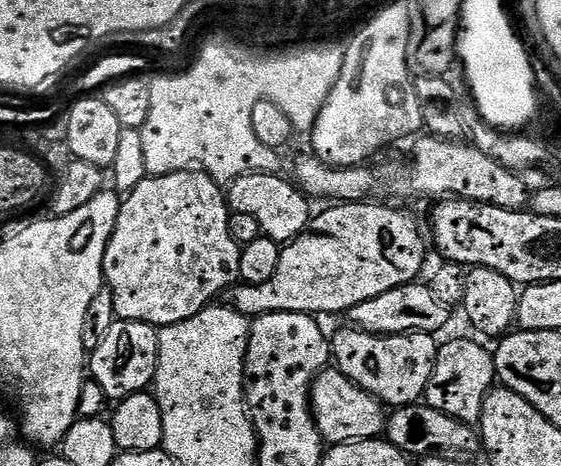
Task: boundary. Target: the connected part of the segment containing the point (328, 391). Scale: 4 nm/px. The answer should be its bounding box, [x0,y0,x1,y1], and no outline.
[310,367,388,446]

